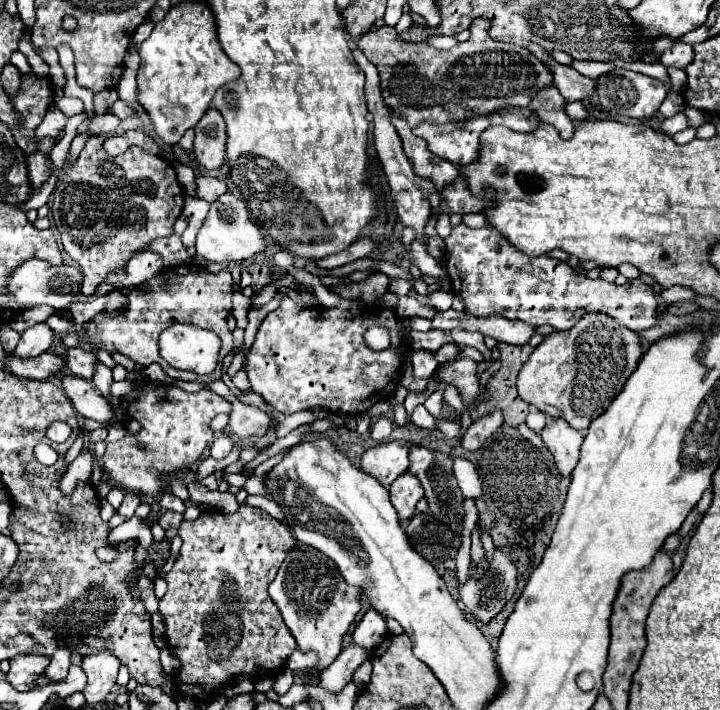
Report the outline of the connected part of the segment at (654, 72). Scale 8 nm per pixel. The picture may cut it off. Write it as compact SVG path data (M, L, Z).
M617 60L617 62L613 62L615 66L621 66L621 68L629 68L629 70L635 70L635 72L643 72L643 74L649 74L649 76L653 76L653 78L657 78L657 80L661 80L665 86L667 86L667 90L671 92L671 84L669 84L669 74L667 74L667 68L663 68L659 62L655 62L655 64L641 64L641 62L637 62L637 64L631 64L631 62L623 62L623 60Z

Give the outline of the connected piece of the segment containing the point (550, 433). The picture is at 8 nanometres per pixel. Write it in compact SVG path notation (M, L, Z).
M551 418L551 422L547 422L541 430L541 438L547 450L553 454L553 462L559 474L569 476L579 462L579 448L583 436L575 428L571 428L563 418Z

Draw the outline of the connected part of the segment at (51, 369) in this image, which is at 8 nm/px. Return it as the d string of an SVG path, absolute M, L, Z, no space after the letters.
M13 352L5 354L5 370L13 376L43 380L47 376L61 372L63 366L65 366L63 358L53 354L53 352L43 352L35 358L19 358Z

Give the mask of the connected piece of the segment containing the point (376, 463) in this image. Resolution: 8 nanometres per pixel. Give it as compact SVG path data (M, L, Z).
M393 440L373 448L367 448L361 454L361 470L373 474L383 486L389 486L399 474L403 474L409 466L407 458L407 442Z

